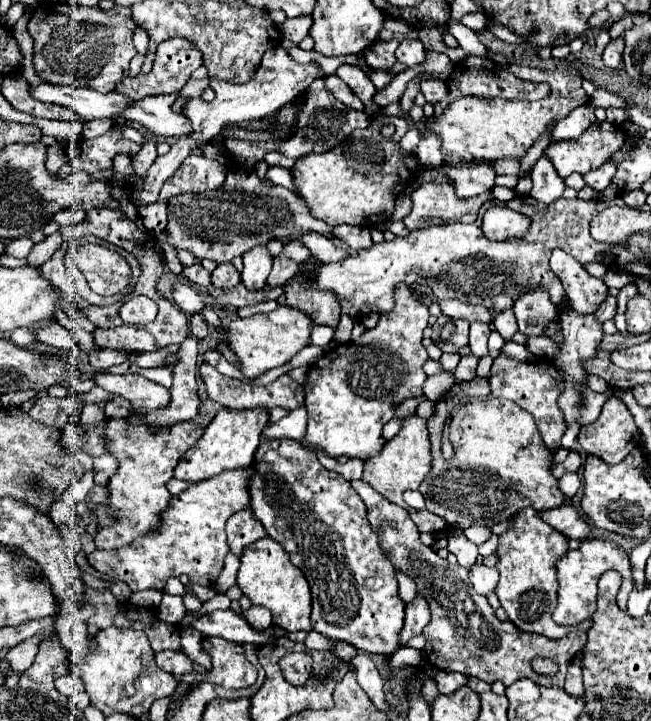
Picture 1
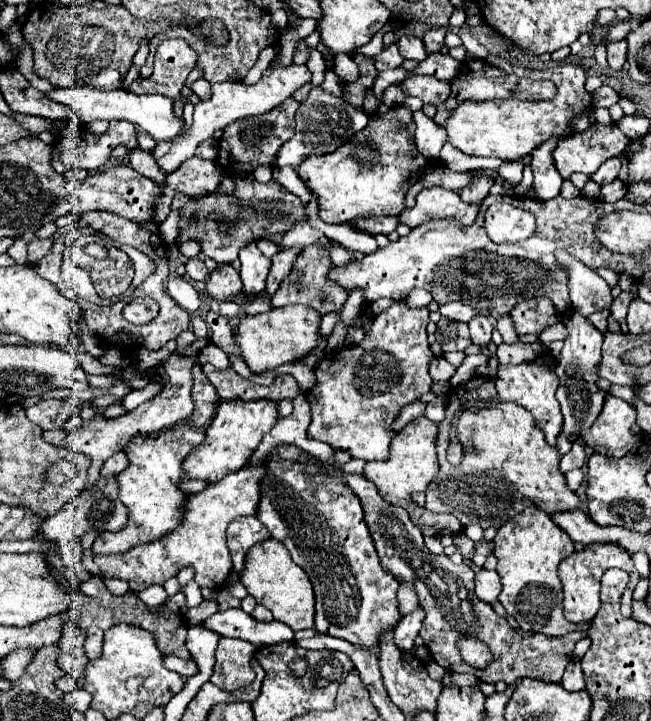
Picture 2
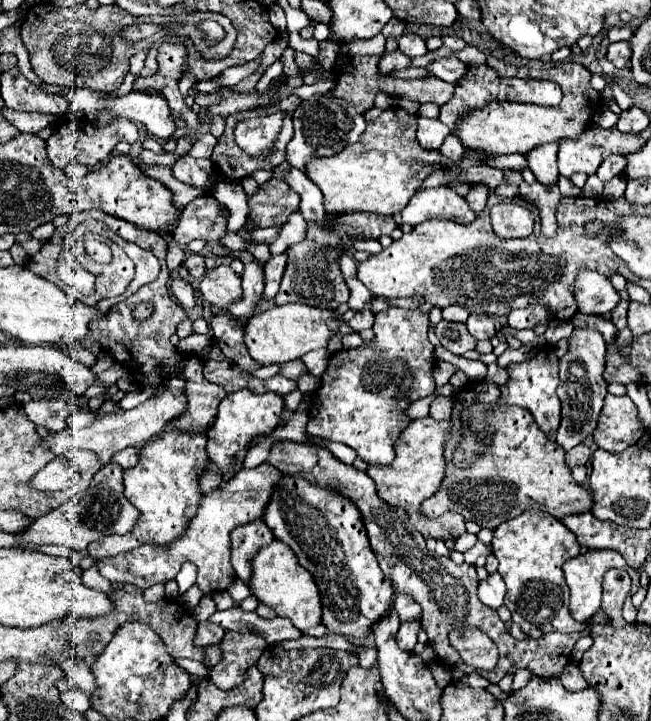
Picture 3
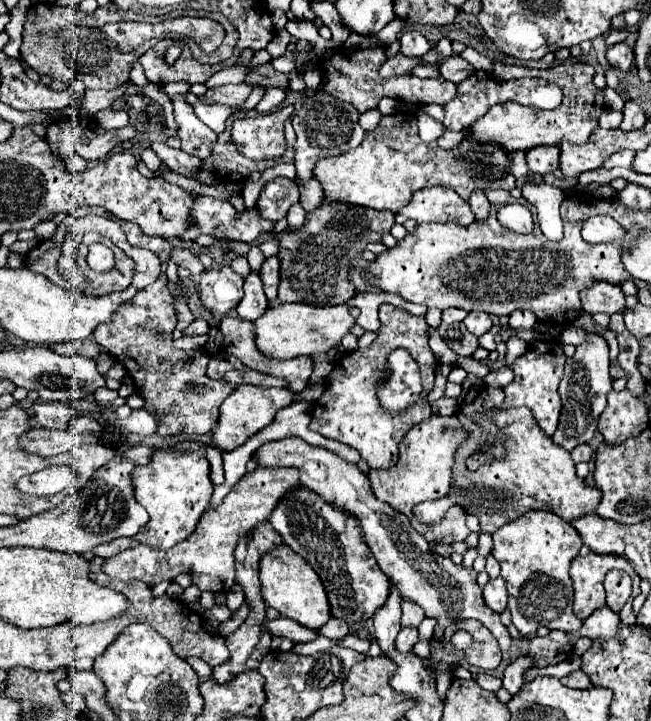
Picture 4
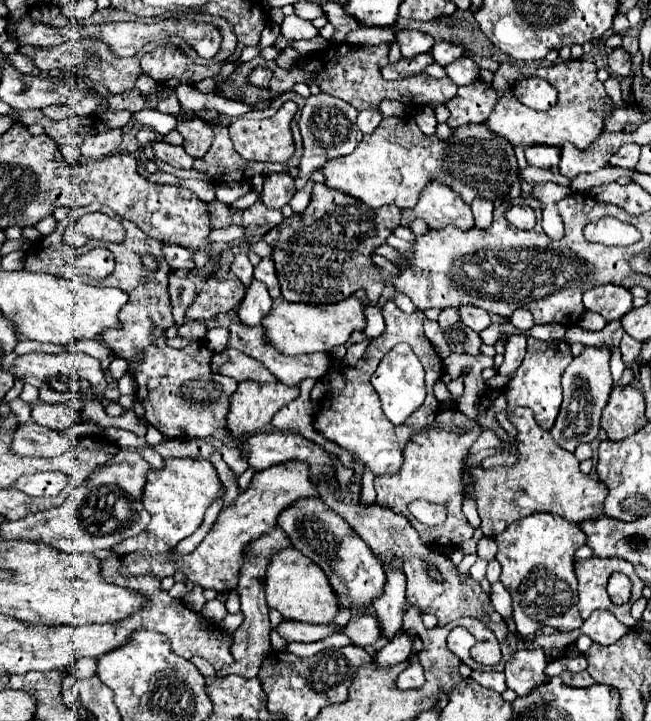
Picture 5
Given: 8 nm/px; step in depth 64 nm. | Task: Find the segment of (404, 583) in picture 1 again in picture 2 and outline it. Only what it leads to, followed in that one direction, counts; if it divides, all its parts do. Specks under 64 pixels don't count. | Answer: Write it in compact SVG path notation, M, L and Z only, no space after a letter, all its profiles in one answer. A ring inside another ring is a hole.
M402 584L398 588L398 606L400 606L400 614L406 616L408 612L412 612L412 608L418 608L418 602L414 606L414 600L412 600L412 586L410 584Z

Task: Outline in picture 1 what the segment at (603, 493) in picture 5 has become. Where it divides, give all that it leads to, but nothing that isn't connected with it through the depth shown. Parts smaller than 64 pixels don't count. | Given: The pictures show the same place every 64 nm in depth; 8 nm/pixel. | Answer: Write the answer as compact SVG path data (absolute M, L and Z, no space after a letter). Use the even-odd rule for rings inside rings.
M486 398L460 406L450 420L450 440L454 444L456 456L446 462L440 452L432 448L432 472L420 486L420 492L426 498L426 508L438 516L444 516L452 526L462 530L474 524L490 528L498 522L506 522L516 512L524 510L524 506L534 504L532 508L542 512L570 504L570 498L562 494L558 486L558 478L552 476L554 452L542 442L532 414L518 404L500 398Z

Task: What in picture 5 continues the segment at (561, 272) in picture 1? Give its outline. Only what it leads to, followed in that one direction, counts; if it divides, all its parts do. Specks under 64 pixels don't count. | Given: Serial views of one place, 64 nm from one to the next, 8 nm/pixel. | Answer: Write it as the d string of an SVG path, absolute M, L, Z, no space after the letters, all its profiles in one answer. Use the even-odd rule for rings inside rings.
M604 284L596 286L588 292L584 292L584 306L590 312L598 312L604 316L608 322L620 320L624 314L628 314L634 304L634 296L628 288L616 286L616 284Z

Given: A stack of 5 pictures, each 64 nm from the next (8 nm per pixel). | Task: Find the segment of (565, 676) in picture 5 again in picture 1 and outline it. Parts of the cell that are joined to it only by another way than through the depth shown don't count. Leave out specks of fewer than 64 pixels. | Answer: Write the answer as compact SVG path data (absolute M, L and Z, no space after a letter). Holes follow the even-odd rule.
M574 660L574 662L570 664L570 668L568 668L564 690L566 690L570 696L582 696L582 694L584 694L584 684L582 684L582 666L580 666L578 660Z

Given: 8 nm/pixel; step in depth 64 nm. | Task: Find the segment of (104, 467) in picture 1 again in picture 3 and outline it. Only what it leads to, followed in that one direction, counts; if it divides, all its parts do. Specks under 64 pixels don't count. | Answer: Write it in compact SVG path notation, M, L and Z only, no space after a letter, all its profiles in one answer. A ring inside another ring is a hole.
M134 446L124 448L124 450L116 452L112 456L112 460L116 460L122 468L132 468L132 466L136 466L140 462L140 448L134 448Z

